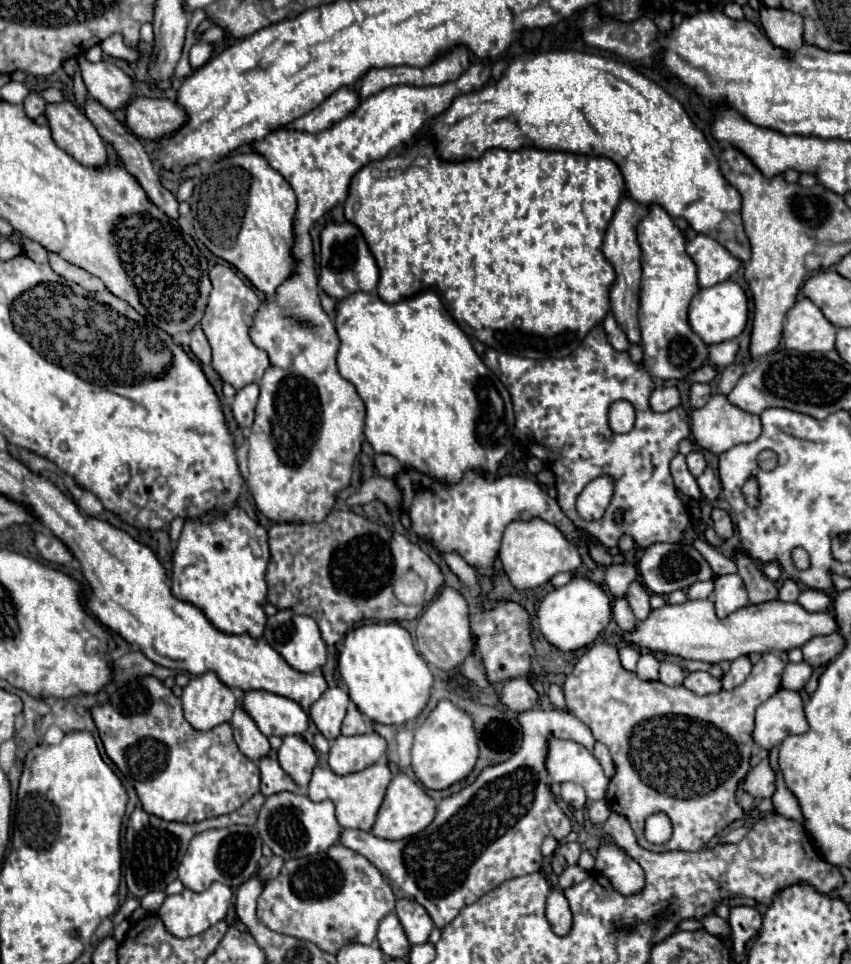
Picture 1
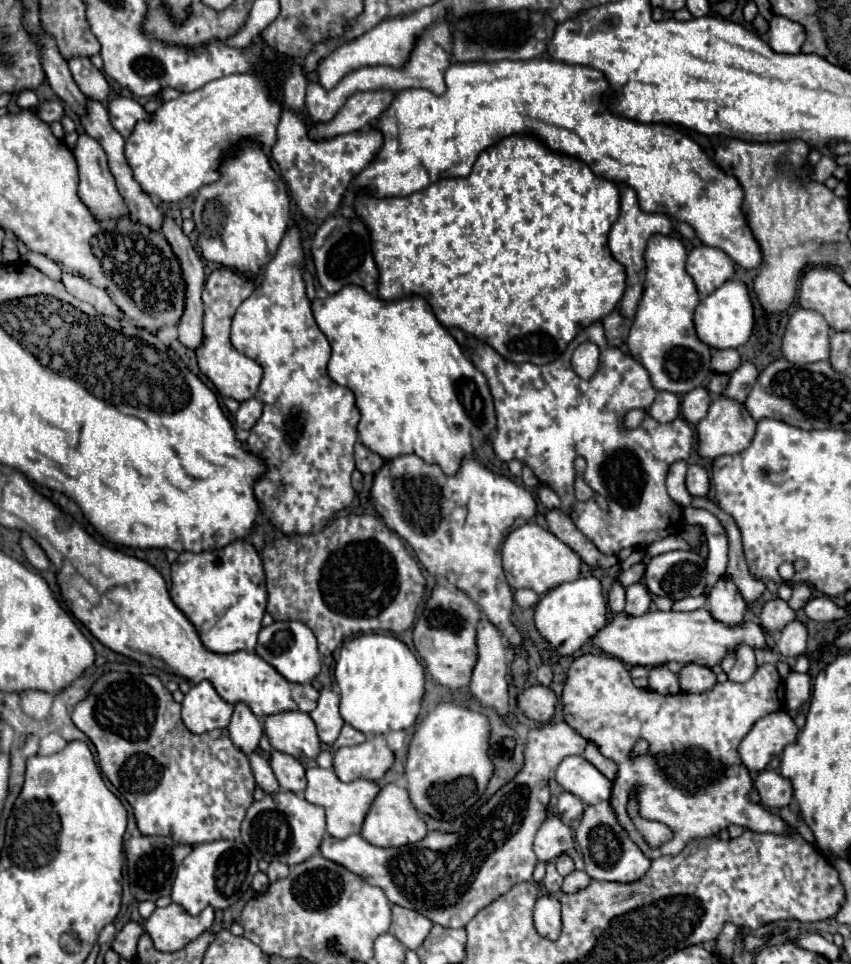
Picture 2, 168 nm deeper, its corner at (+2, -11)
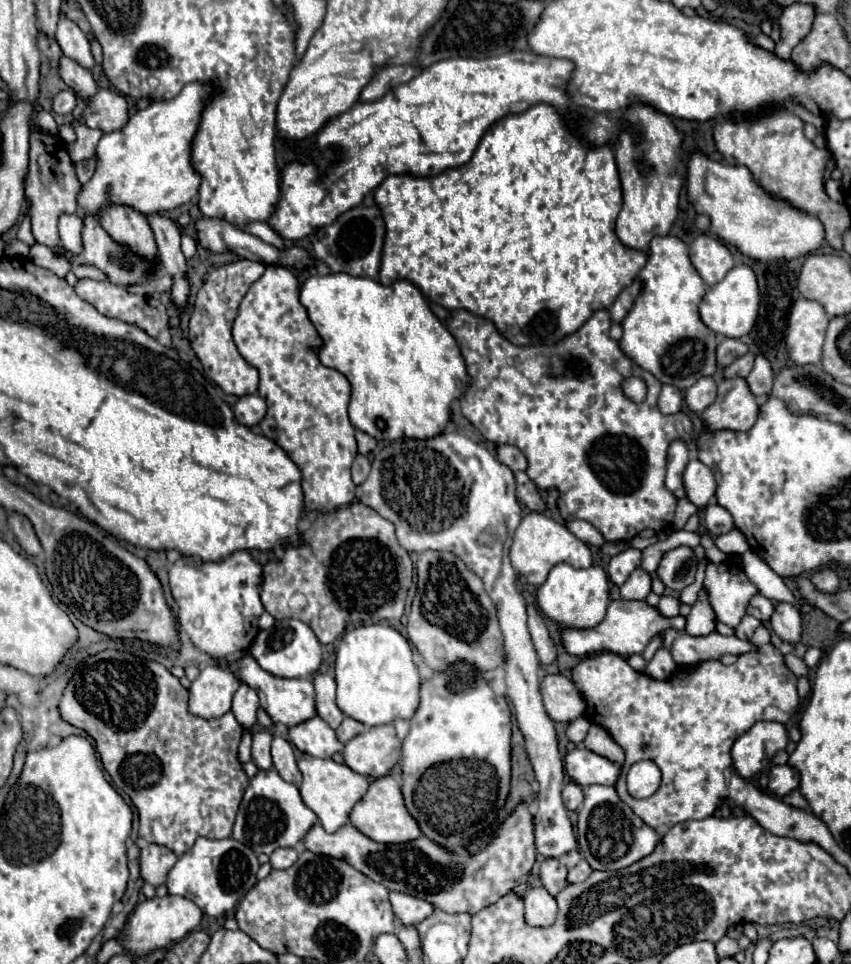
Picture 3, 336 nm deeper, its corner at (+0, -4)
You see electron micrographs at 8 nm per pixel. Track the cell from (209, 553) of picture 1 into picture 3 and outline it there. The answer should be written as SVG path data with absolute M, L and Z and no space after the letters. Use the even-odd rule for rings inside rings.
M236 551L224 561L200 561L194 557L180 557L168 571L170 591L174 601L178 603L178 621L182 633L190 639L190 643L210 655L212 659L230 659L238 657L246 651L258 633L258 617L264 613L260 603L260 589L262 589L262 565L252 559L248 551Z

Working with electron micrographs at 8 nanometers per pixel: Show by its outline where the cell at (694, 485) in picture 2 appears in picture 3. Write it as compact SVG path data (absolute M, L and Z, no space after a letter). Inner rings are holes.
M692 459L684 471L684 487L686 487L686 497L694 505L706 507L708 501L714 497L716 481L712 471L702 461Z

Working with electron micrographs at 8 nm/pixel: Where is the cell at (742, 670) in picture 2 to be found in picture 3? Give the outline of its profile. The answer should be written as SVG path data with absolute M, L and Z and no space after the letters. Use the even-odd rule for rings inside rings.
M744 615L744 619L740 621L740 625L736 627L736 637L752 637L752 633L756 631L756 627L760 625L758 619L750 617L750 615Z

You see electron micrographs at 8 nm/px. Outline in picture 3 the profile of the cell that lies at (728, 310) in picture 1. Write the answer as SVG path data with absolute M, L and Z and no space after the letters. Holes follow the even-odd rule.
M736 265L726 273L726 277L720 283L708 289L708 293L700 303L700 319L716 335L738 339L742 335L748 335L750 329L754 327L758 317L758 307L760 307L760 295L754 271L748 265Z

